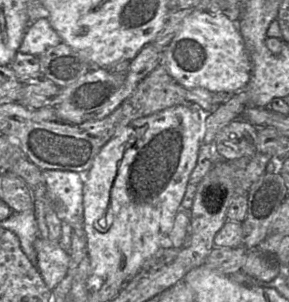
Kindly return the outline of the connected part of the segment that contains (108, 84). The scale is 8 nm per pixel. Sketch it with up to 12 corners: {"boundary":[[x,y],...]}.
{"boundary":[[92,67],[54,106],[72,124],[102,119],[135,91],[133,73]]}

